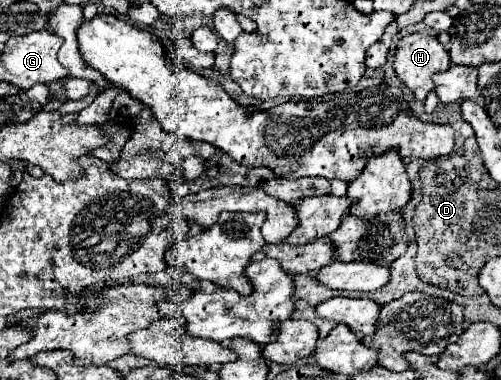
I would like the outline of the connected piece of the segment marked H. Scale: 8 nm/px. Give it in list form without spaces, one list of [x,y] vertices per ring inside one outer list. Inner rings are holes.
[[[413,33],[397,43],[393,61],[395,73],[419,101],[435,89],[433,75],[445,71],[449,65],[449,53],[435,35]]]

